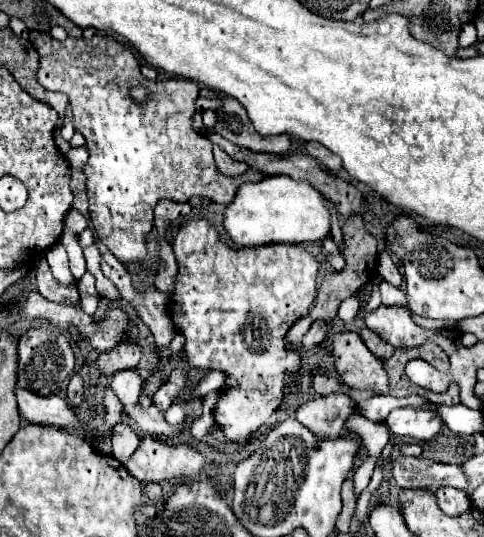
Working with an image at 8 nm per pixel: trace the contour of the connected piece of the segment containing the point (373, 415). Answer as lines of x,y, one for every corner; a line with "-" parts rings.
375,395
357,406
358,411
367,419
374,422
381,422
395,408
414,407
418,408
429,401
422,396
408,396
405,398
395,398
390,395

